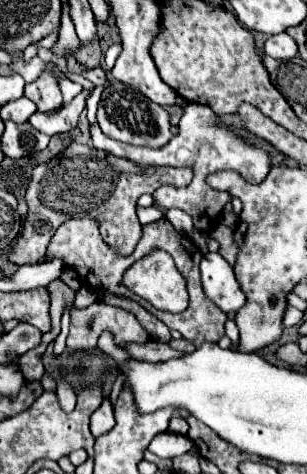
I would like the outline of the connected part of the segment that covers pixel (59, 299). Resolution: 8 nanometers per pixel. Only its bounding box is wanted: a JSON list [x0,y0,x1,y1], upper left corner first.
[49,280,75,324]

